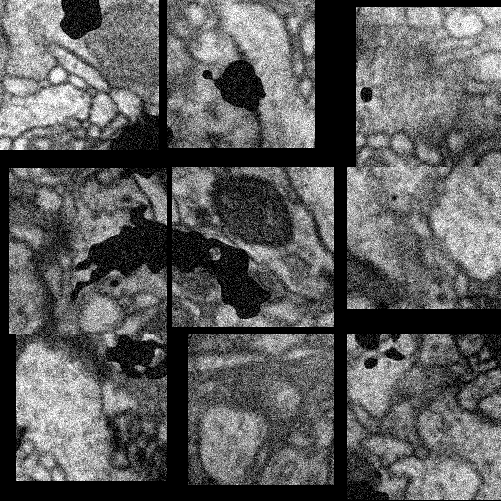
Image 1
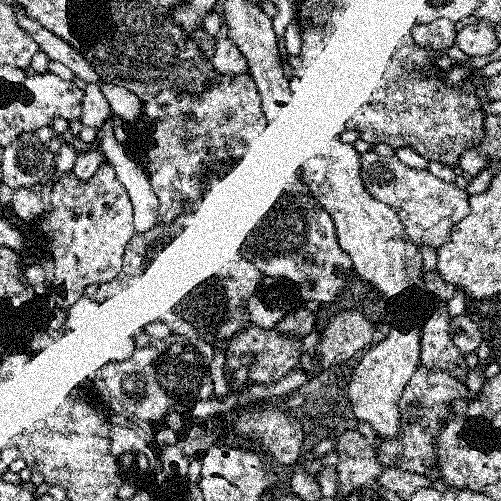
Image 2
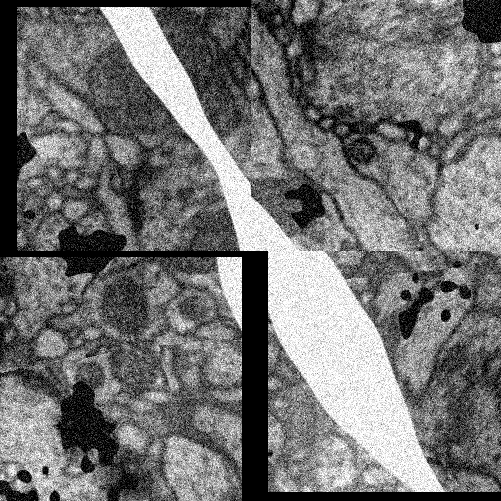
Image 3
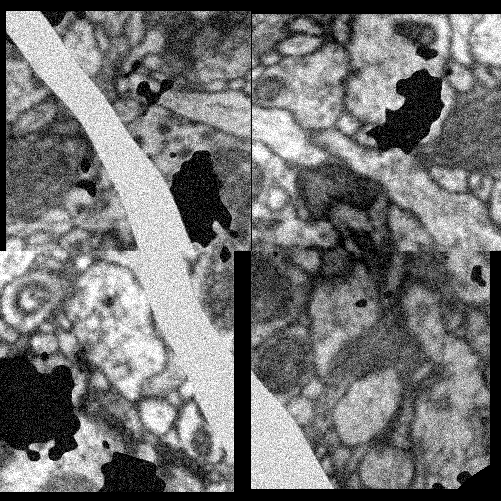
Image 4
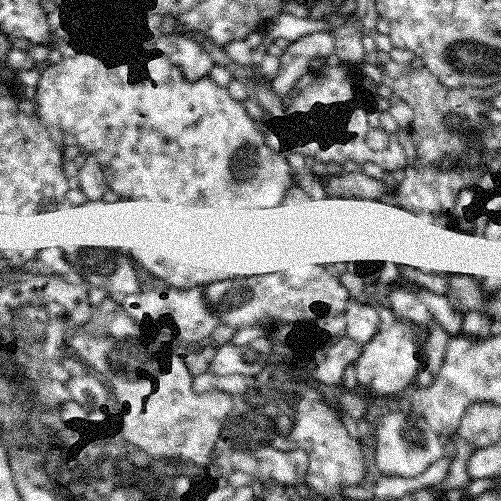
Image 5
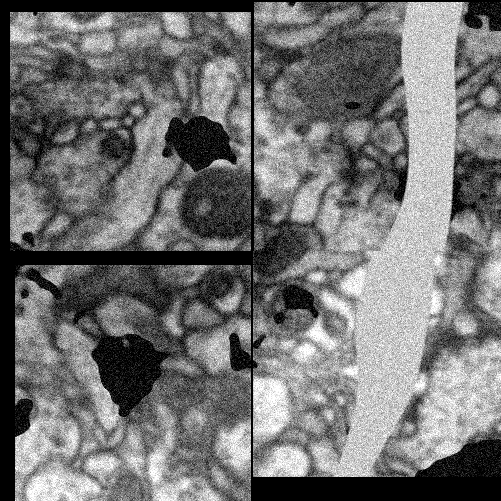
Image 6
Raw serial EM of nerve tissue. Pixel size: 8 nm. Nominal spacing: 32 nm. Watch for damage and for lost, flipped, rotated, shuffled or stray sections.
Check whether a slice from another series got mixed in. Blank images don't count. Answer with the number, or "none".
5

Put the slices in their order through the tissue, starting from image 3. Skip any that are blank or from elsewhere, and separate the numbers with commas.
3, 2, 1, 6, 4

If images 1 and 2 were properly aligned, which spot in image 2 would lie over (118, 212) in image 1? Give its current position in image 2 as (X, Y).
(97, 210)

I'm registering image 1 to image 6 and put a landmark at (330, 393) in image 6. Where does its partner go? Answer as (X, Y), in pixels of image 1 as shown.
(151, 433)

